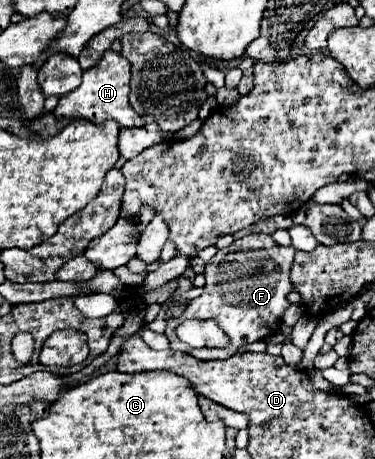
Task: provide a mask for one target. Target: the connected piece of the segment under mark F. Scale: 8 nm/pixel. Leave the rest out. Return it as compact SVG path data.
M249 234L219 250L205 266L207 284L203 294L187 304L187 310L181 318L173 318L167 322L167 338L173 350L191 352L187 344L183 344L175 330L189 318L199 320L215 320L219 328L231 338L231 348L239 348L257 340L267 338L271 332L279 330L281 316L289 306L287 294L293 290L289 272L293 264L295 248L277 246L269 234Z

